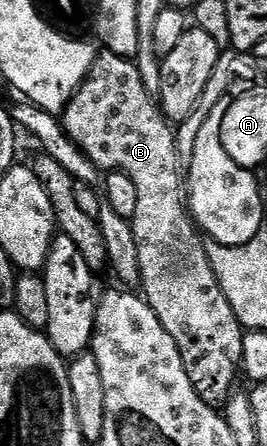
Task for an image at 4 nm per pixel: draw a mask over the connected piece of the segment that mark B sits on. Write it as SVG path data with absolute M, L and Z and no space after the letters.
M104 50L94 55L93 65L84 82L77 87L77 92L70 98L59 119L71 142L83 149L89 161L102 173L122 172L131 178L131 182L135 182L135 190L139 190L139 207L135 209L135 218L131 223L135 246L139 246L140 291L151 310L155 310L159 322L163 322L163 330L167 330L175 346L179 346L183 370L187 370L187 378L191 378L195 394L199 394L199 398L208 404L224 405L235 391L233 379L239 376L245 332L215 278L215 270L207 258L206 241L191 219L187 192L183 187L183 165L176 152L174 125L166 120L154 95L144 88L136 63L128 56Z

